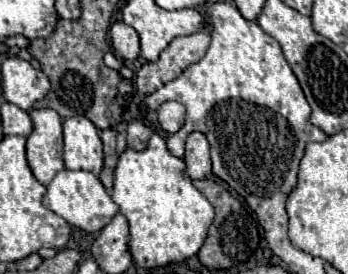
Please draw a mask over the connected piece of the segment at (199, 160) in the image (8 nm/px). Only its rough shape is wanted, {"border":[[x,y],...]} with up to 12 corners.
{"border":[[200,133],[186,139],[186,173],[204,179],[212,173],[210,145]]}

